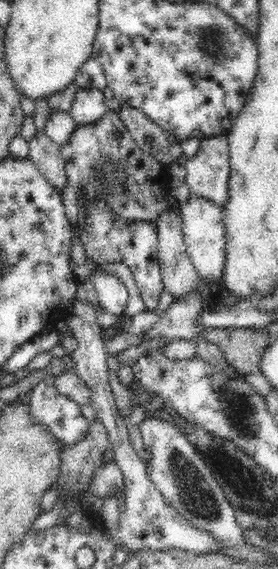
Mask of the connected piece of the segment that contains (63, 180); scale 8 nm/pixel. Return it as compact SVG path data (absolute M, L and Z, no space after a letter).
M45 130L36 131L28 145L30 152L27 157L37 164L39 171L49 180L49 183L62 193L62 189L68 182L62 148L49 138Z

